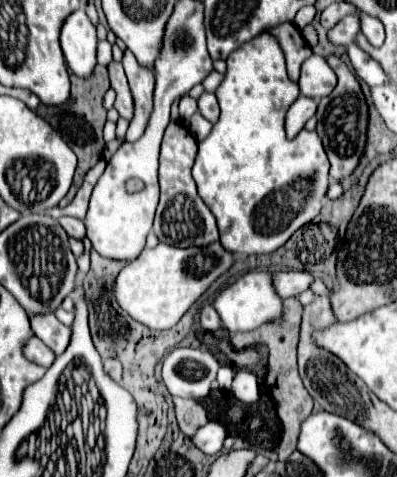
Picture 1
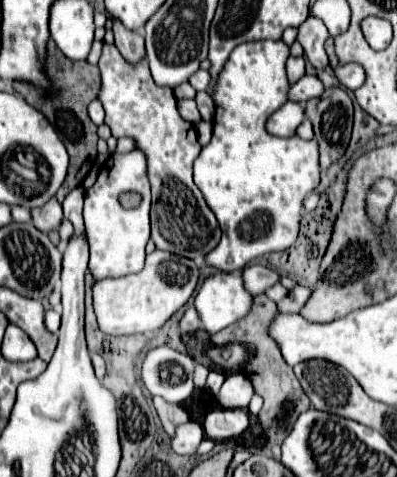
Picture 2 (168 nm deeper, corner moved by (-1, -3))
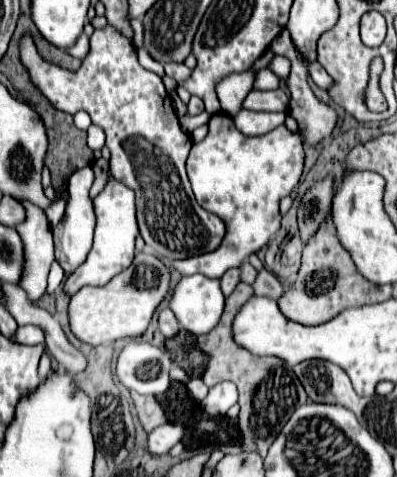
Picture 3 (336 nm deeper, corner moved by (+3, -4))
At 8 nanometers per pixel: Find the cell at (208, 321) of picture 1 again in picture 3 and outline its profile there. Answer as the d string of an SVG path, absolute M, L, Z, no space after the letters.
M165 304L157 306L157 320L159 320L159 332L161 332L165 338L173 338L173 336L181 330L181 326L179 326L179 322L175 320L173 312L171 312Z

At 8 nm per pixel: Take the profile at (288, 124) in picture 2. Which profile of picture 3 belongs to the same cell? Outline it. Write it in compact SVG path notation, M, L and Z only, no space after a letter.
M241 110L237 116L233 116L235 126L239 132L247 136L259 136L265 134L285 122L283 112L253 112L253 110Z

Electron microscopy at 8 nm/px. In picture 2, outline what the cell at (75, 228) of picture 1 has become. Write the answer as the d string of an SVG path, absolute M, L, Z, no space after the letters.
M51 199L49 203L45 203L41 209L33 209L33 225L45 233L49 231L57 231L61 221L63 221L63 209L57 203L57 199Z

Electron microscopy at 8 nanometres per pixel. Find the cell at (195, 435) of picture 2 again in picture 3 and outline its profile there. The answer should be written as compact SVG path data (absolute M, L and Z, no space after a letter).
M163 424L157 426L147 434L147 450L151 454L167 454L173 444L177 444L183 438L183 428L175 424Z

